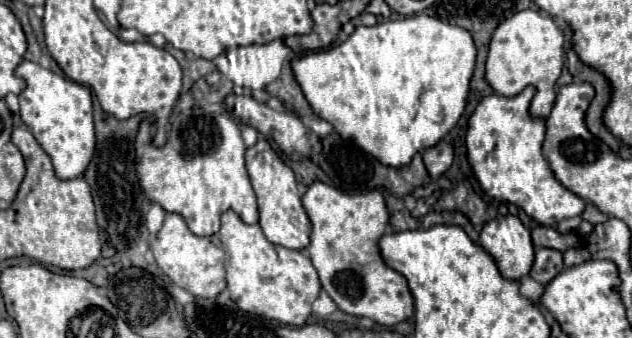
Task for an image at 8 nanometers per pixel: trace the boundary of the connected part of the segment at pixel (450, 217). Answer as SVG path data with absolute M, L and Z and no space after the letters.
M429 212L425 218L423 218L423 226L429 228L429 226L435 226L435 224L457 224L461 226L469 238L473 242L479 240L479 234L475 232L475 228L471 226L471 222L467 220L467 216L463 216L461 212Z

